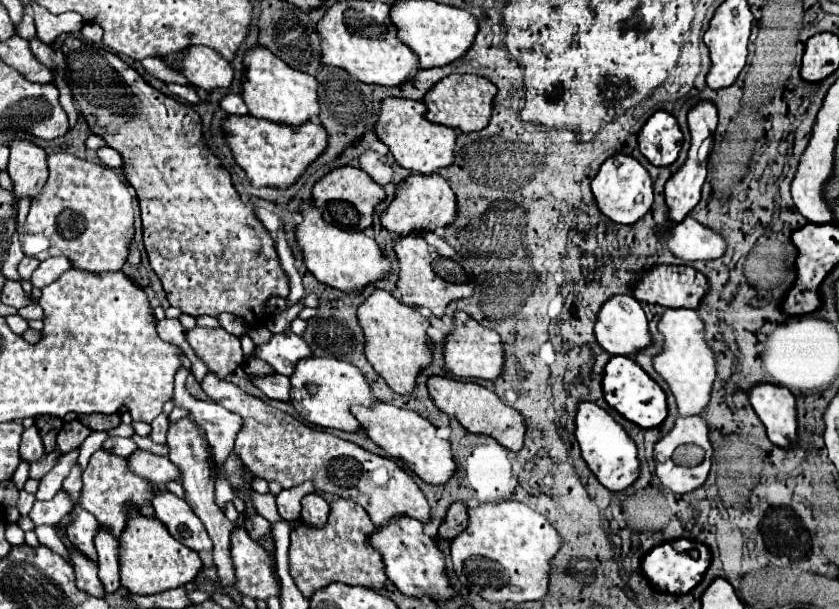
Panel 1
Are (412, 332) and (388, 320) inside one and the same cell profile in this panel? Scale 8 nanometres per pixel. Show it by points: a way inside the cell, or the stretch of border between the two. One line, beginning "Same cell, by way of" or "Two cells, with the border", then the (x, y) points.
Same cell, by way of (400, 329)

